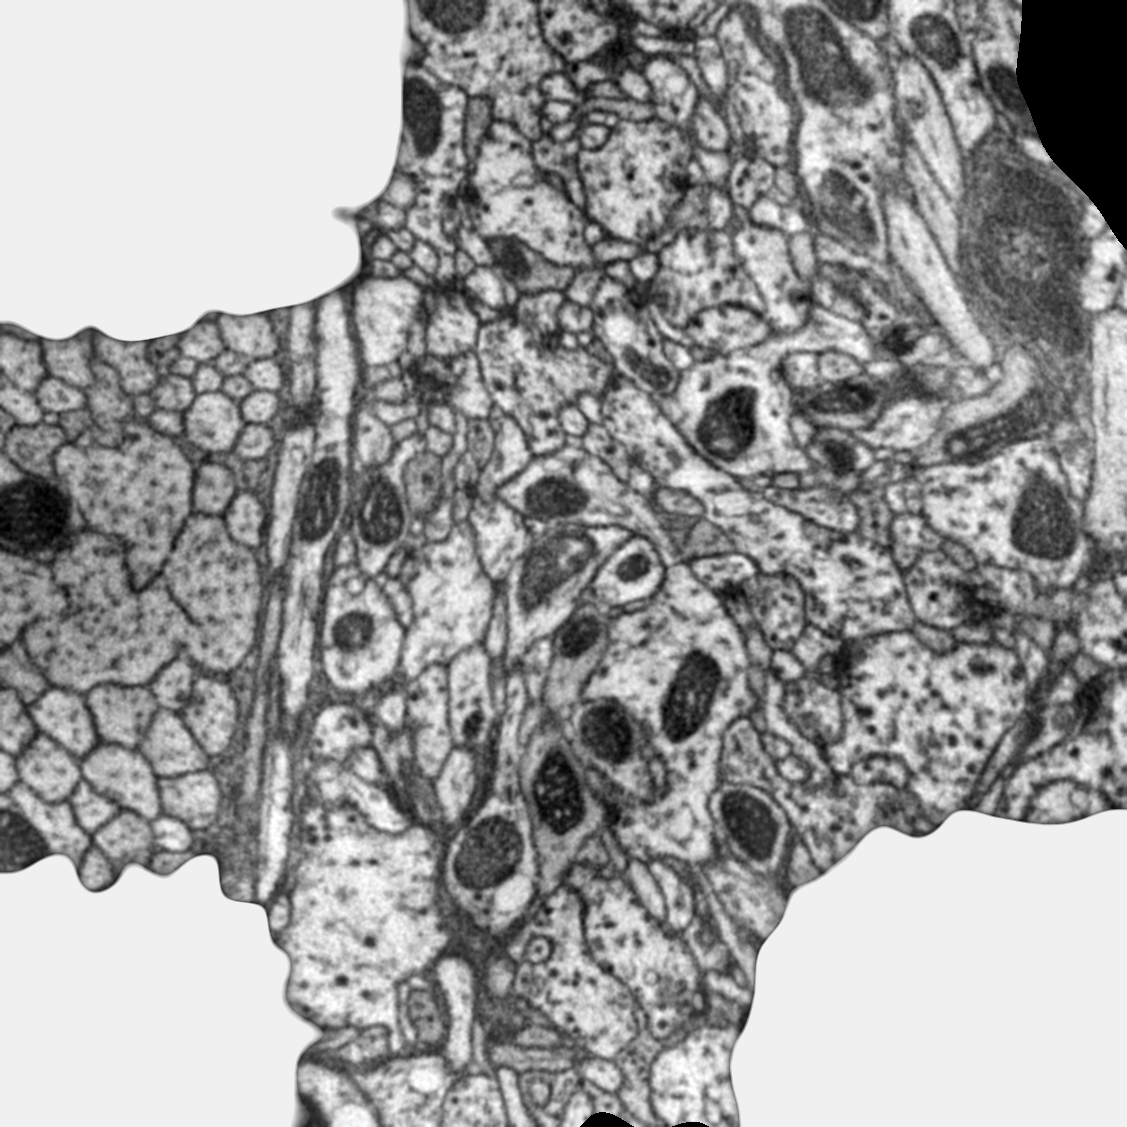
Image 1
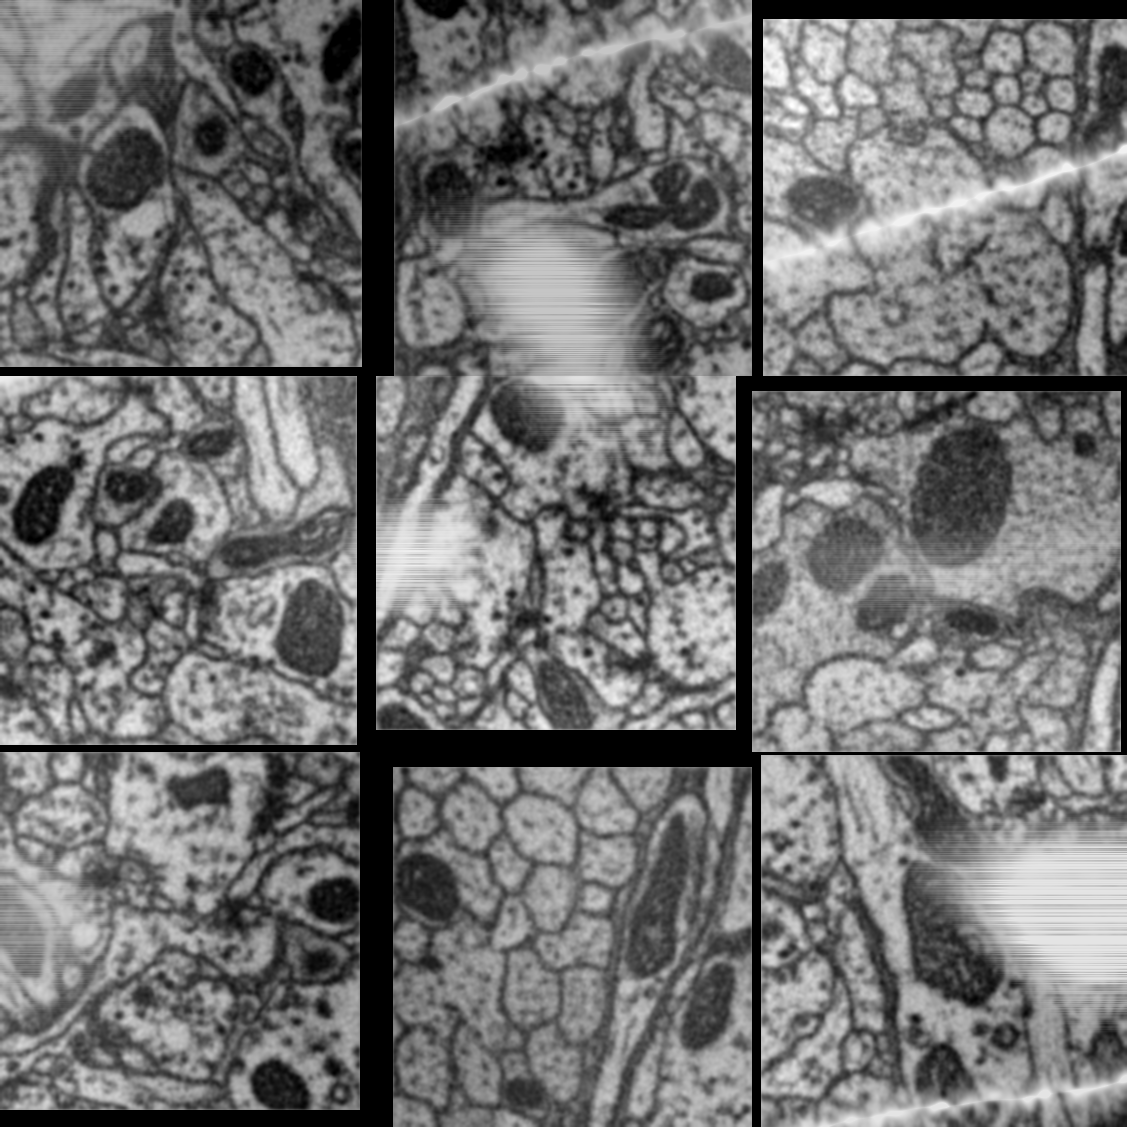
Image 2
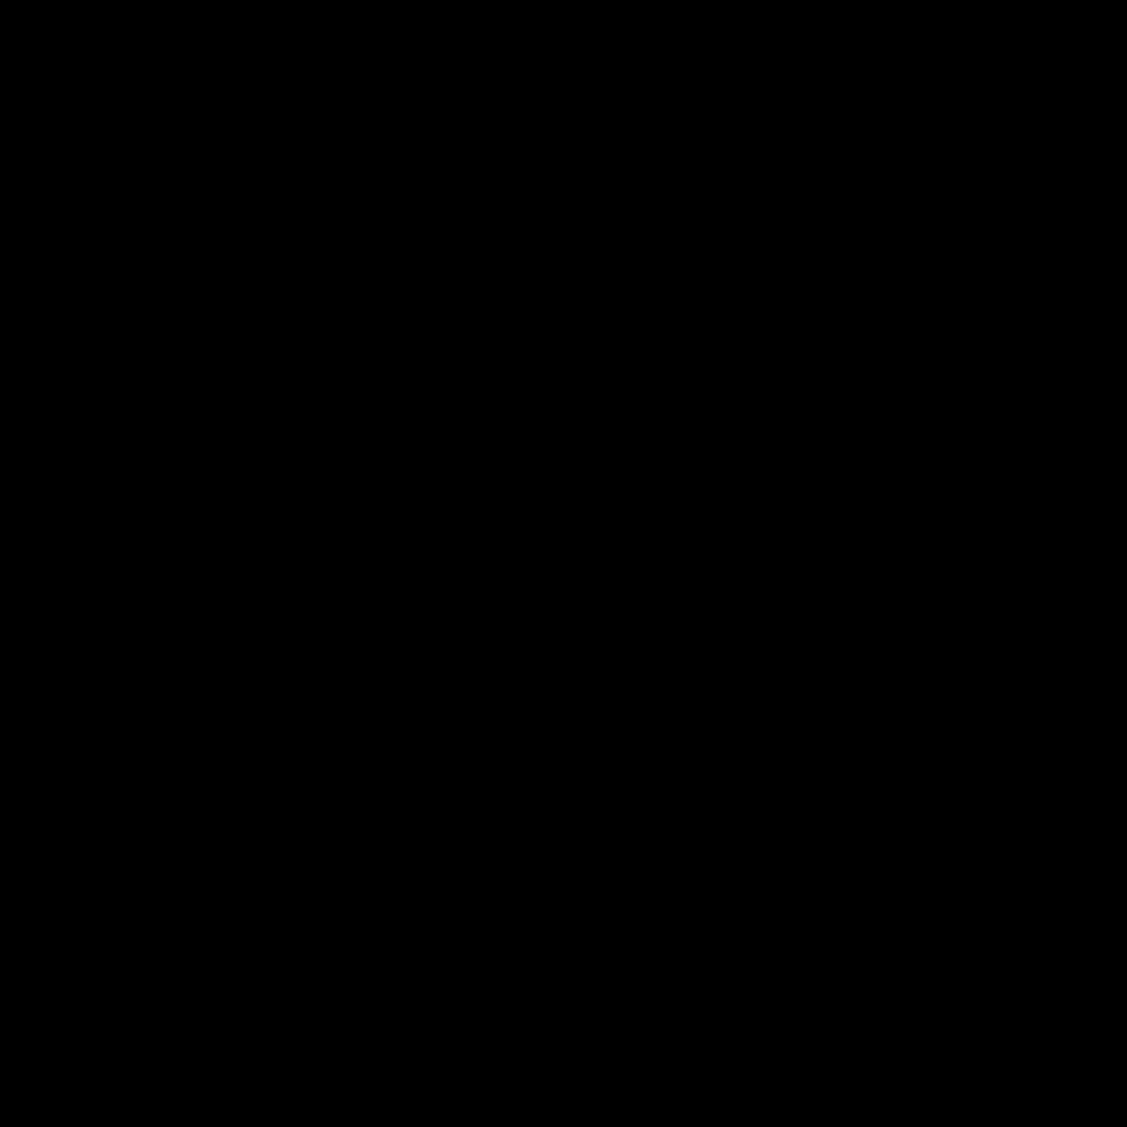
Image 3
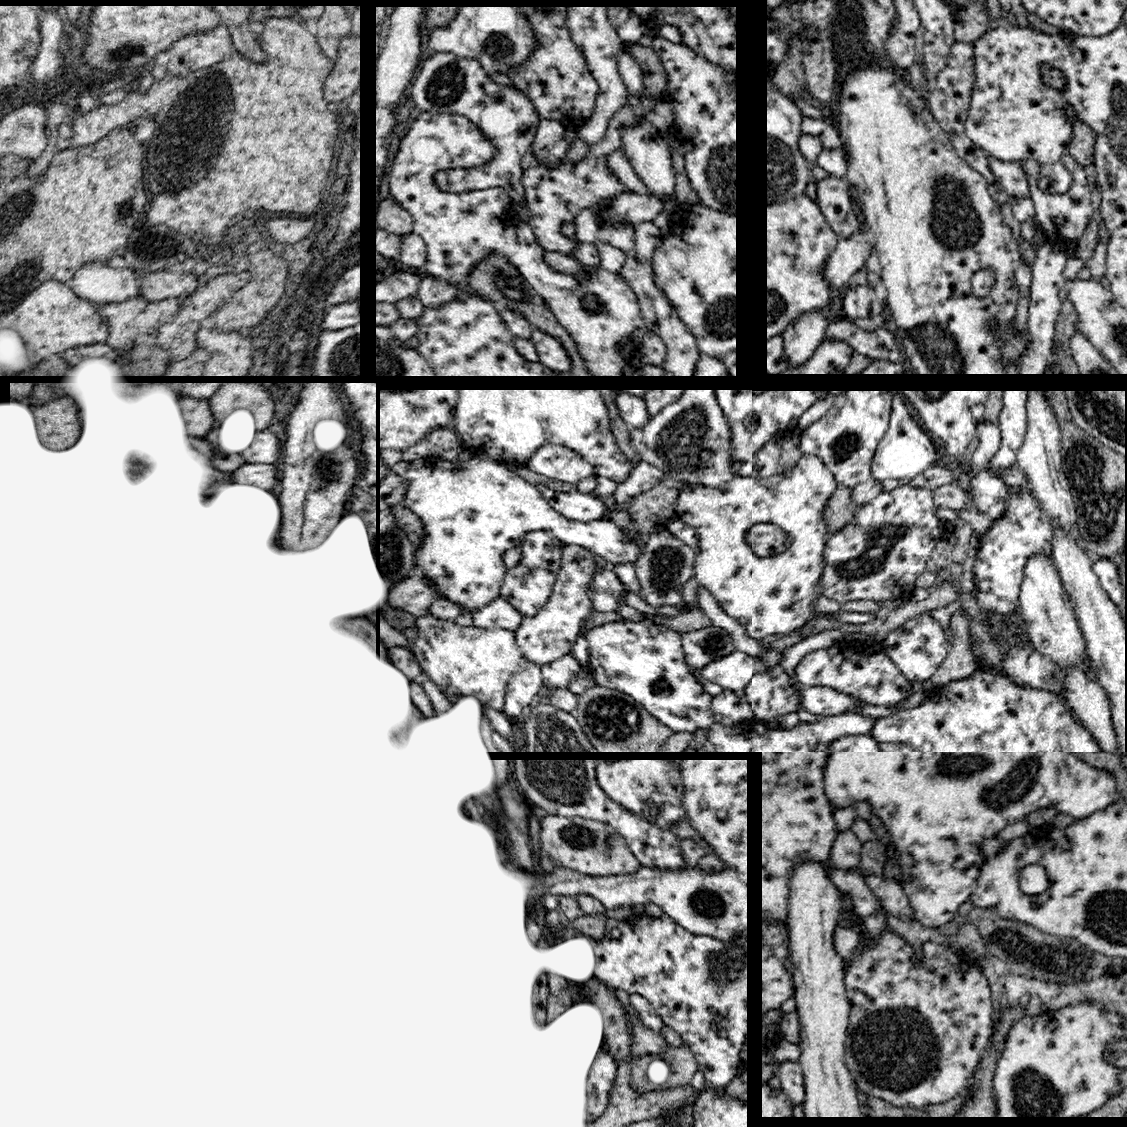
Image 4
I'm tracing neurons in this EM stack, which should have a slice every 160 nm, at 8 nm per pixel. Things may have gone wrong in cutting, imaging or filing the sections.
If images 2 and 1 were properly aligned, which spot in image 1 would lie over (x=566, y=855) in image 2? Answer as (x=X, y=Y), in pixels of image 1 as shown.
(x=134, y=796)

